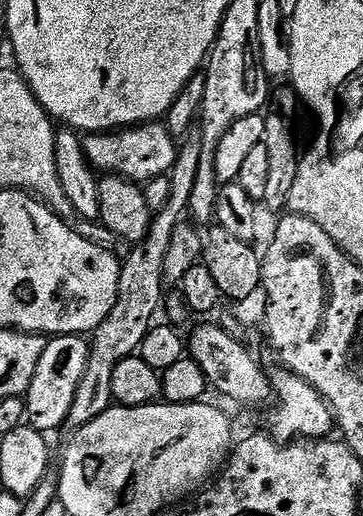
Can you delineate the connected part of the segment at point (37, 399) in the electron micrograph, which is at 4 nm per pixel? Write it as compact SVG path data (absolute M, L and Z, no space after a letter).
M60 334L48 341L45 352L41 352L41 364L37 364L37 372L33 372L33 380L25 395L26 425L52 432L66 423L73 396L77 396L77 384L81 384L81 376L85 376L90 351L88 339L77 334Z

